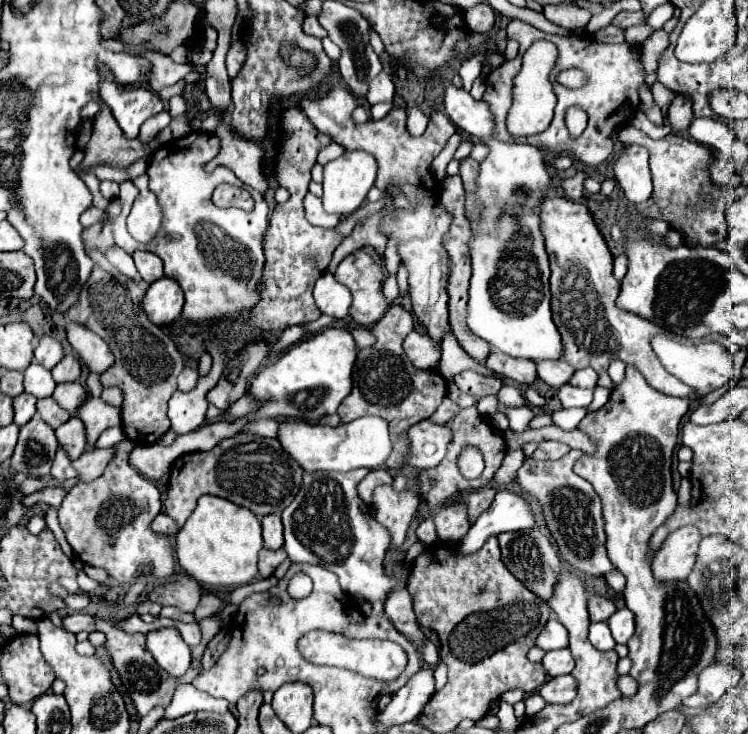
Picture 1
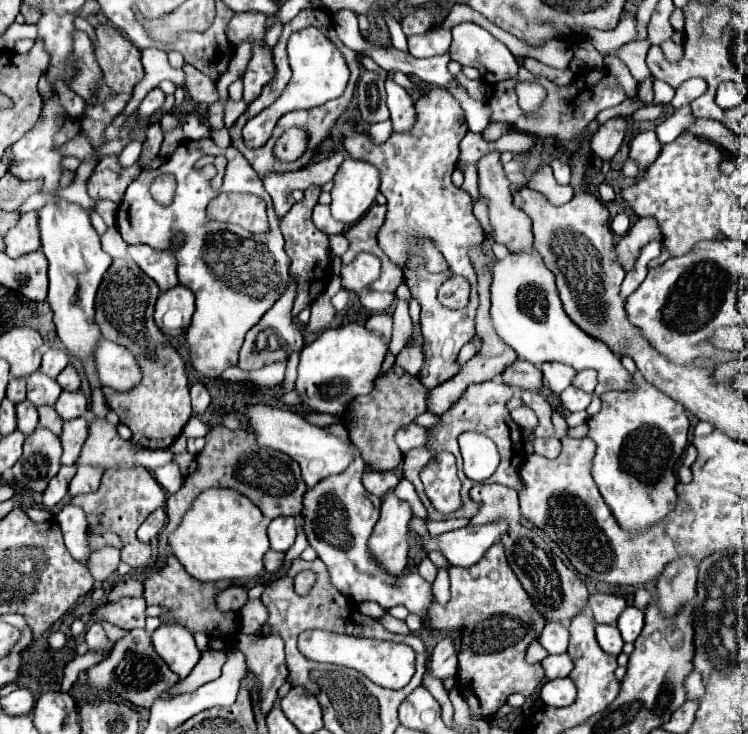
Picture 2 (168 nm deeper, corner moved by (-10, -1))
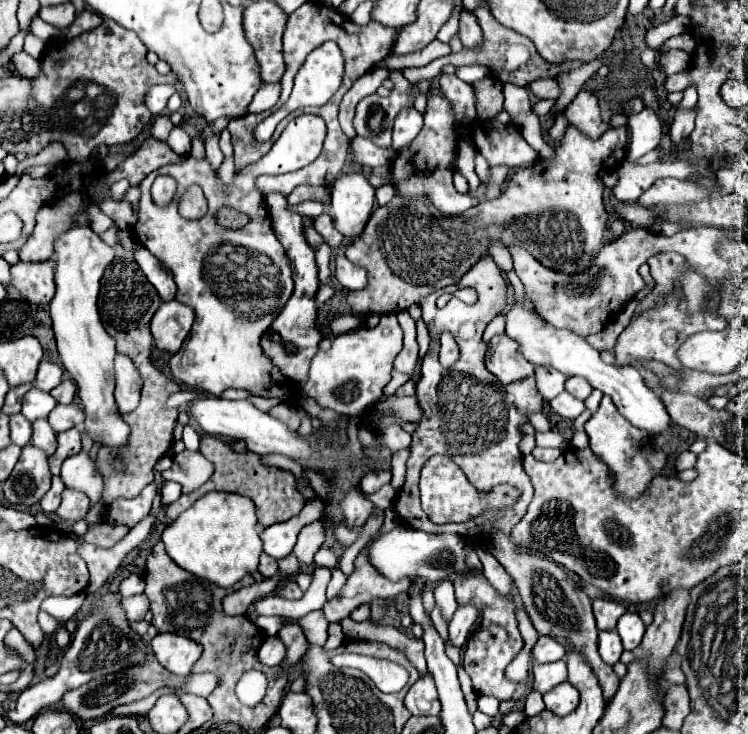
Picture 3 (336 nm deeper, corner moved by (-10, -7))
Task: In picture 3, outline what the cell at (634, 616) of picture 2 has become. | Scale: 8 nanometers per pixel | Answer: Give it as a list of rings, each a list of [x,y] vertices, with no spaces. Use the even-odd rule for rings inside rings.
[[[625,612],[621,618],[619,618],[619,624],[617,624],[617,632],[623,640],[623,648],[625,650],[635,650],[639,644],[641,644],[641,638],[645,634],[645,624],[643,620],[639,618],[639,614],[635,612]]]

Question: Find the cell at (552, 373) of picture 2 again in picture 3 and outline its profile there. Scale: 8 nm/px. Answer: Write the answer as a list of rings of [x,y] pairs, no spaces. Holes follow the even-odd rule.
[[[535,366],[535,380],[537,380],[537,390],[543,396],[543,400],[553,400],[553,396],[557,396],[565,390],[567,376],[563,376],[555,368]]]

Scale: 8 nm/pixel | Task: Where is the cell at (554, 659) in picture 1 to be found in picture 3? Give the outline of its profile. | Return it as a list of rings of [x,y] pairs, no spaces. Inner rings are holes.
[[[563,660],[551,664],[533,664],[533,690],[545,694],[565,680],[567,680],[567,666]]]

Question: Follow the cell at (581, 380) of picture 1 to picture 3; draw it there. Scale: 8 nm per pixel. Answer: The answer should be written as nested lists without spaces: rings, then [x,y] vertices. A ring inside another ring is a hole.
[[[569,378],[569,380],[565,382],[565,390],[567,390],[569,394],[573,394],[575,398],[585,400],[585,398],[591,394],[593,388],[591,388],[589,382],[583,380],[583,378]]]

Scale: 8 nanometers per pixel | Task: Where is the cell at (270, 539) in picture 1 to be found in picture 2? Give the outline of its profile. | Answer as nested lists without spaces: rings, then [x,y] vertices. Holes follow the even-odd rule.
[[[293,516],[275,518],[269,524],[269,542],[271,542],[273,550],[287,552],[293,546],[295,536],[297,536],[297,524],[295,524]]]

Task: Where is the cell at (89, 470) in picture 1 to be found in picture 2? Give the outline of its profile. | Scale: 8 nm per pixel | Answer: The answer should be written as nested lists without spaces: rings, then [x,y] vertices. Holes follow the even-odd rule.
[[[79,466],[75,478],[69,484],[69,494],[77,496],[77,494],[87,494],[87,492],[95,492],[101,486],[101,476],[103,468],[95,468],[95,466]]]

